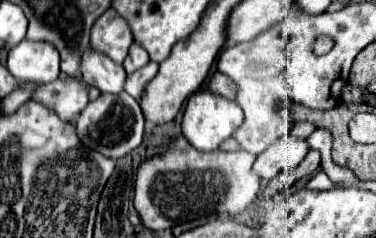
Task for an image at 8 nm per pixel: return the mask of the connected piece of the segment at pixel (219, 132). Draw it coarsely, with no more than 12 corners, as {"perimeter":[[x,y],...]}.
{"perimeter":[[211,90],[195,92],[183,136],[217,150],[243,122],[243,110]]}

